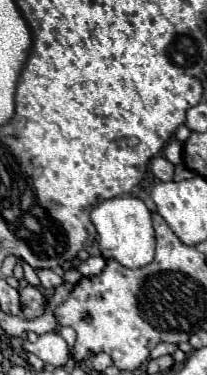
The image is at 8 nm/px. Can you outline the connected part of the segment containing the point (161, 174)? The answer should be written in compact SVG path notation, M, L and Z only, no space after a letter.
M157 155L151 161L151 171L159 181L171 181L173 179L173 165L163 155Z

